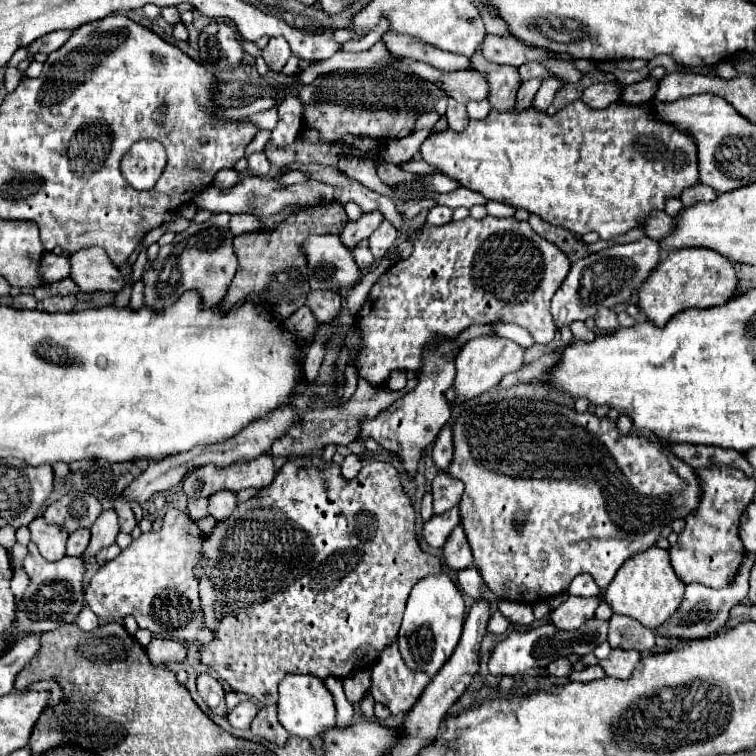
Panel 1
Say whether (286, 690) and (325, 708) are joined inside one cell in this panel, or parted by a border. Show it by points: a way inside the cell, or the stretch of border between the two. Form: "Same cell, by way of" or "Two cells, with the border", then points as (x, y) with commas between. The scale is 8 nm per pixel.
Same cell, by way of (306, 697)

